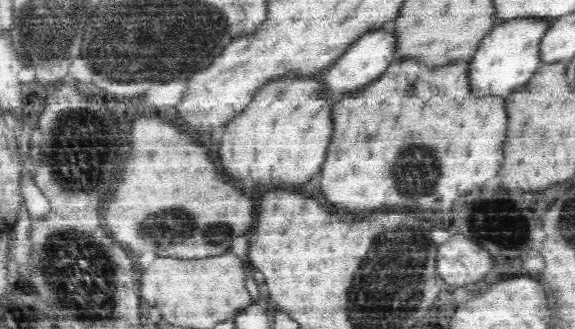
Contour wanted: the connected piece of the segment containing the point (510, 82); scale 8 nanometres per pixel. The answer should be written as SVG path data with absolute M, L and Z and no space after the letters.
M528 18L505 20L494 25L468 62L467 78L470 79L471 94L477 97L507 97L524 87L542 65L539 45L550 22L547 19Z

